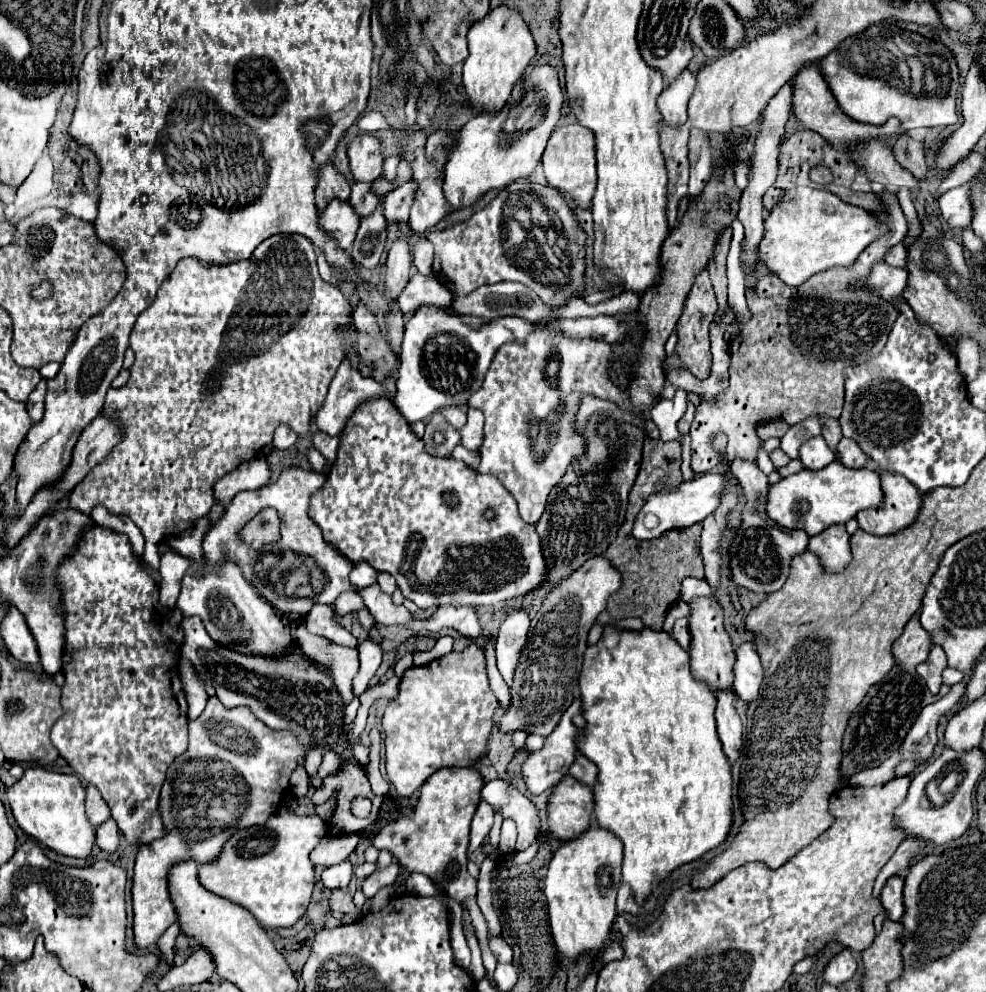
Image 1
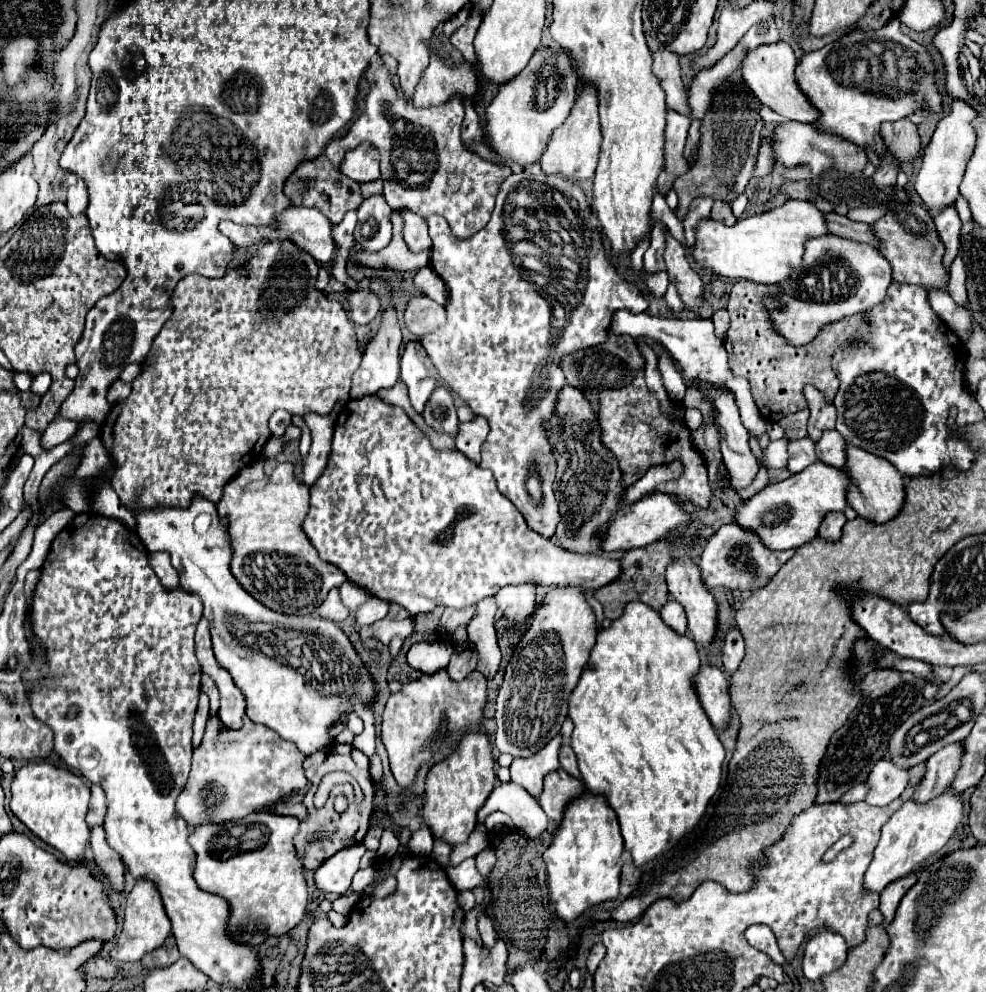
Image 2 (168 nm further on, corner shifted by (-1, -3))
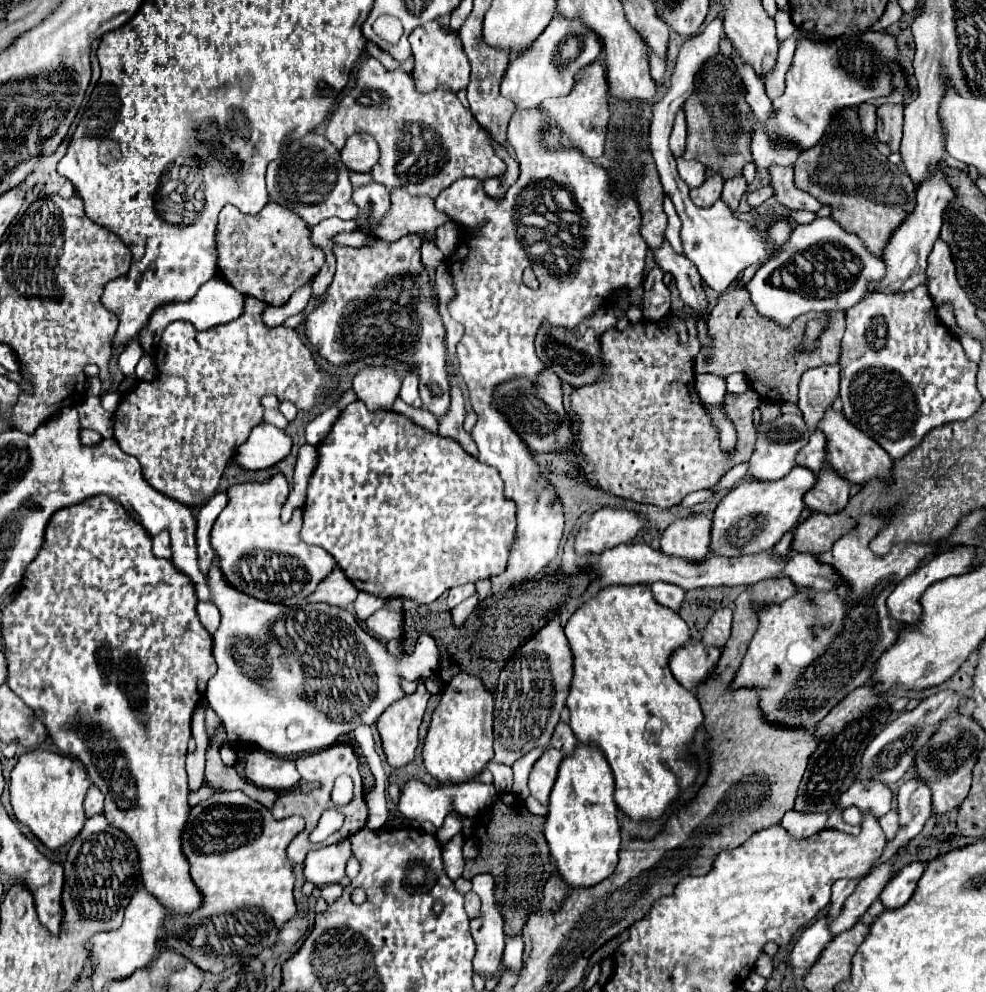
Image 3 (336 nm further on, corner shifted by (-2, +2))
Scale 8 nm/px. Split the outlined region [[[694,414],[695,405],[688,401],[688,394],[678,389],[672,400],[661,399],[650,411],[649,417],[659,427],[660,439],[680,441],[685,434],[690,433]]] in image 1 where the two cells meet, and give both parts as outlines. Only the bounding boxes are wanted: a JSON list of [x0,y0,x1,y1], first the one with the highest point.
[[650,390,688,441],[676,401,695,438]]

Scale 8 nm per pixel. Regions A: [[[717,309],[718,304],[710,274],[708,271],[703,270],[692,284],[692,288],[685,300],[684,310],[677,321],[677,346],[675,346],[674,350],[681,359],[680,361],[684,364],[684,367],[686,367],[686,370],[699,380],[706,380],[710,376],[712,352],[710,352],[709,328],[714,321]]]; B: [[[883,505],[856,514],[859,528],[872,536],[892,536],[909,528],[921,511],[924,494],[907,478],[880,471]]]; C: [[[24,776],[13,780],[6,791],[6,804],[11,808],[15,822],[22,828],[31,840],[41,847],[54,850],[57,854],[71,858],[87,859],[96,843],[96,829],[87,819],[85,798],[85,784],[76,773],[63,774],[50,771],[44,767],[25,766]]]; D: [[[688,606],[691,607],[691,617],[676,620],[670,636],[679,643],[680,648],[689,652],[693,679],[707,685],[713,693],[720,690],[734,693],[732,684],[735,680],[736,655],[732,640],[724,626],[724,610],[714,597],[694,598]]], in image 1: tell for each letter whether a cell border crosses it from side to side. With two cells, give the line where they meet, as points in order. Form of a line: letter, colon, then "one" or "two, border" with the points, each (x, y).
A: one
B: one
C: one
D: two, border (689, 619), (688, 627), (691, 634), (690, 651)

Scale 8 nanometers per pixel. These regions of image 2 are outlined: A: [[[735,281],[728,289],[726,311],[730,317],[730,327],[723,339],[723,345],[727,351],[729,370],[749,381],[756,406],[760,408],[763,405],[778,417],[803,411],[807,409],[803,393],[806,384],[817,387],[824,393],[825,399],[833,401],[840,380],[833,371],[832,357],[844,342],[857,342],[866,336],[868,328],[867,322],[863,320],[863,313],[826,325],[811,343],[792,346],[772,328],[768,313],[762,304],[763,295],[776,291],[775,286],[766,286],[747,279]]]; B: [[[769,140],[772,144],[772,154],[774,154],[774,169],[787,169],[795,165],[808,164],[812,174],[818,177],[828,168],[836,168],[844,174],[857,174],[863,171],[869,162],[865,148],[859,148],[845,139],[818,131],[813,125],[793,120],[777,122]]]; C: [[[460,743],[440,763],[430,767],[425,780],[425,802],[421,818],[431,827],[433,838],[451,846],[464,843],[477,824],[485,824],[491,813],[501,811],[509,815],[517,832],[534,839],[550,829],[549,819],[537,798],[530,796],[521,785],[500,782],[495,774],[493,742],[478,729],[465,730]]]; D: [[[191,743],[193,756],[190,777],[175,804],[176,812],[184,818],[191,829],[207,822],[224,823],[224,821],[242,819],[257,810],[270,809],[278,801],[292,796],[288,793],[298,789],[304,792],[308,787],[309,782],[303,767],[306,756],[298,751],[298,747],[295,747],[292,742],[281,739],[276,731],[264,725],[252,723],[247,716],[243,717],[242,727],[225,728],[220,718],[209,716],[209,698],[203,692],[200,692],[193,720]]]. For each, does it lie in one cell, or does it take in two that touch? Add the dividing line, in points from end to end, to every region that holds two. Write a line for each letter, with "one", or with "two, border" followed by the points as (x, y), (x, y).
A: one
B: one
C: two, border (498, 781), (477, 810), (477, 823)
D: two, border (209, 716), (201, 742), (193, 748)

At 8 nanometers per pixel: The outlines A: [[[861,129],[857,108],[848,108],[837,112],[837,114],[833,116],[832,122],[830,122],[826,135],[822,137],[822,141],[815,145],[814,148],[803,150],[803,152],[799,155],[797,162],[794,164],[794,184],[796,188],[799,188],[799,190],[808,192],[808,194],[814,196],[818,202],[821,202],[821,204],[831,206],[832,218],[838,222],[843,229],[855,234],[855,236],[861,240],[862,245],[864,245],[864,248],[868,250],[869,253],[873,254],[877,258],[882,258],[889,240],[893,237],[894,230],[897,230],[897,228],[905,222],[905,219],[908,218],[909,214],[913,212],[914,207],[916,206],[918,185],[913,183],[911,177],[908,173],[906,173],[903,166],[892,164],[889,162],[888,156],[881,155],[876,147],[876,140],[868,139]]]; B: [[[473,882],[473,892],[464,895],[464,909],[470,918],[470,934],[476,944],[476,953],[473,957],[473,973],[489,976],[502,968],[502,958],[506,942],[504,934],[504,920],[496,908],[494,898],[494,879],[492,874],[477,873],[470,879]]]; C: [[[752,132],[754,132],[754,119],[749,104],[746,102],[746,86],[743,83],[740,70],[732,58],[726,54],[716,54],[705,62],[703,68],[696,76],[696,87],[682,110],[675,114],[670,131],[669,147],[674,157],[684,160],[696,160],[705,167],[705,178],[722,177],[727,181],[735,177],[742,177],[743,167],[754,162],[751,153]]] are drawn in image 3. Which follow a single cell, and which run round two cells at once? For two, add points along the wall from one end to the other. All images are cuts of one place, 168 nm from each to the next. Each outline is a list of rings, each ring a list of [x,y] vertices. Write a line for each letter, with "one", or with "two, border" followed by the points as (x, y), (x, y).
A: one
B: two, border (472, 892), (479, 899), (480, 905), (479, 915), (470, 919)
C: two, border (682, 109), (687, 127), (685, 148), (681, 154), (682, 156)

